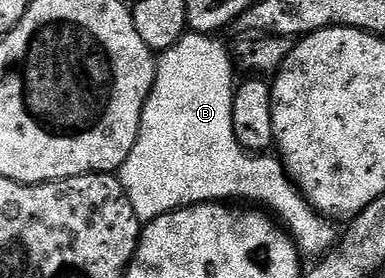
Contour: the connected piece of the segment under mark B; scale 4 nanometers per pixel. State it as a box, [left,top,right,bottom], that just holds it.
[117,32,337,255]

